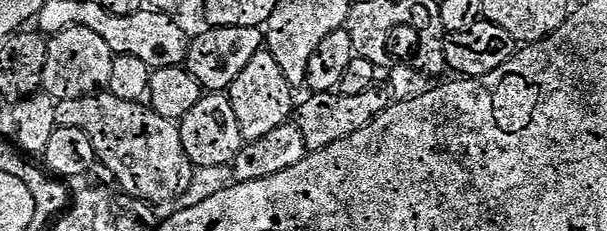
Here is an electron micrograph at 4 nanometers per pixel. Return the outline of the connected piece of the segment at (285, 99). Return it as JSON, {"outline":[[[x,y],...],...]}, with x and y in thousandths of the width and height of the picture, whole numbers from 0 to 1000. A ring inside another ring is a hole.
{"outline":[[[430,212],[417,247],[412,281],[405,281],[405,299],[392,325],[392,351],[386,351],[386,368],[376,381],[372,407],[382,433],[386,498],[392,506],[404,606],[438,593],[438,576],[451,576],[451,558],[458,558],[483,511],[484,381],[465,316],[458,264],[451,264],[451,247],[438,212]]]}

